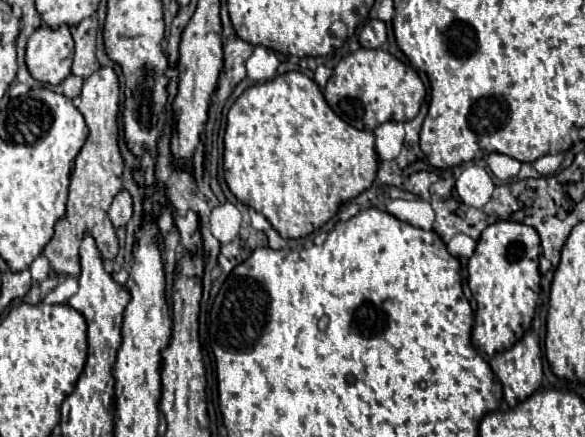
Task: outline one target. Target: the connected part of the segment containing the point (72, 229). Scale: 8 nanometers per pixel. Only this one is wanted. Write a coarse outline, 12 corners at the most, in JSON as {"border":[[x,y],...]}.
{"border":[[118,76],[84,80],[90,136],[76,156],[66,216],[44,248],[52,274],[78,278],[84,234],[118,254],[108,208],[122,190]]}

